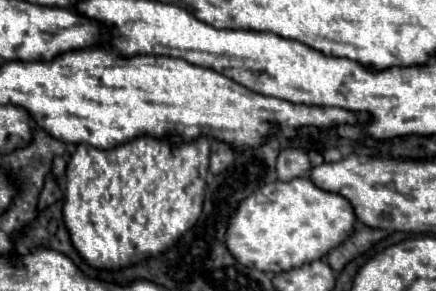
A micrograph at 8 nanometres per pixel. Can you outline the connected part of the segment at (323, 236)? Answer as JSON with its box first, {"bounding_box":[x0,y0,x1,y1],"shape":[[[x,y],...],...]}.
{"bounding_box":[226,176,356,274],"shape":[[[302,176],[290,182],[266,184],[248,196],[230,218],[226,246],[240,264],[256,264],[256,270],[280,274],[326,258],[342,238],[350,238],[350,230],[354,230],[356,222],[354,208],[344,196],[326,192]]]}

